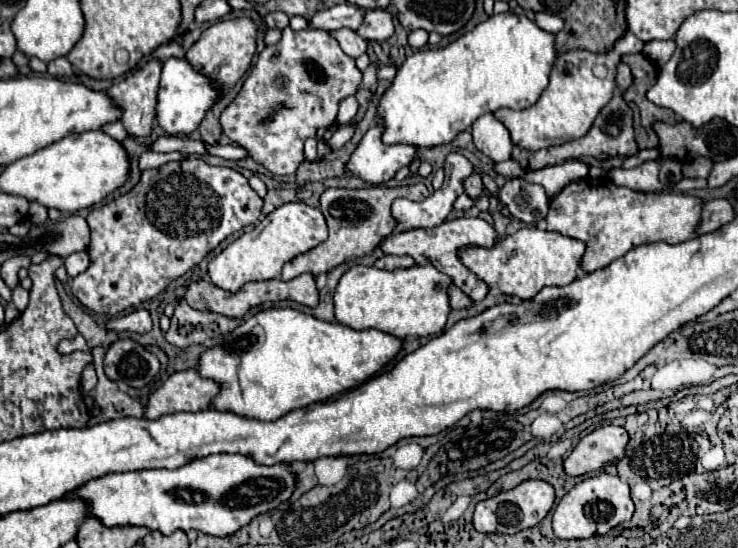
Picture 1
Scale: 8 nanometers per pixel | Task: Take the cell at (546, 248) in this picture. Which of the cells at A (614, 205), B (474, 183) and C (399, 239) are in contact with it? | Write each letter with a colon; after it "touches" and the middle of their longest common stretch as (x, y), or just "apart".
A: touches (571, 238)
B: apart
C: touches (467, 267)

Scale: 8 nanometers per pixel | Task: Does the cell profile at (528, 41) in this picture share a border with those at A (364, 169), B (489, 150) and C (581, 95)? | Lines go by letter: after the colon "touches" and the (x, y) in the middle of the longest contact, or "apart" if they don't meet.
A: touches (394, 143)
B: touches (479, 116)
C: touches (539, 95)

